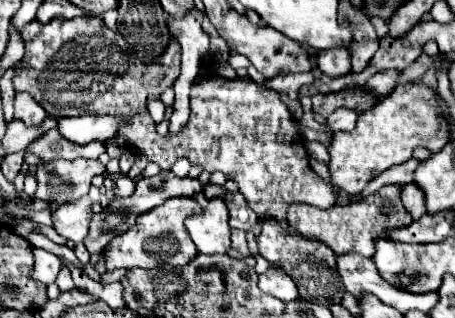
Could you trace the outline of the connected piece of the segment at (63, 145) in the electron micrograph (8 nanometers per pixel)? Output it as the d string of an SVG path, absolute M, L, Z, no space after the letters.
M57 130L45 134L33 148L27 148L27 152L33 152L39 156L43 162L51 162L57 158L63 160L75 160L75 158L91 158L97 160L105 152L105 142L91 142L85 146L77 146L69 140L65 140Z

